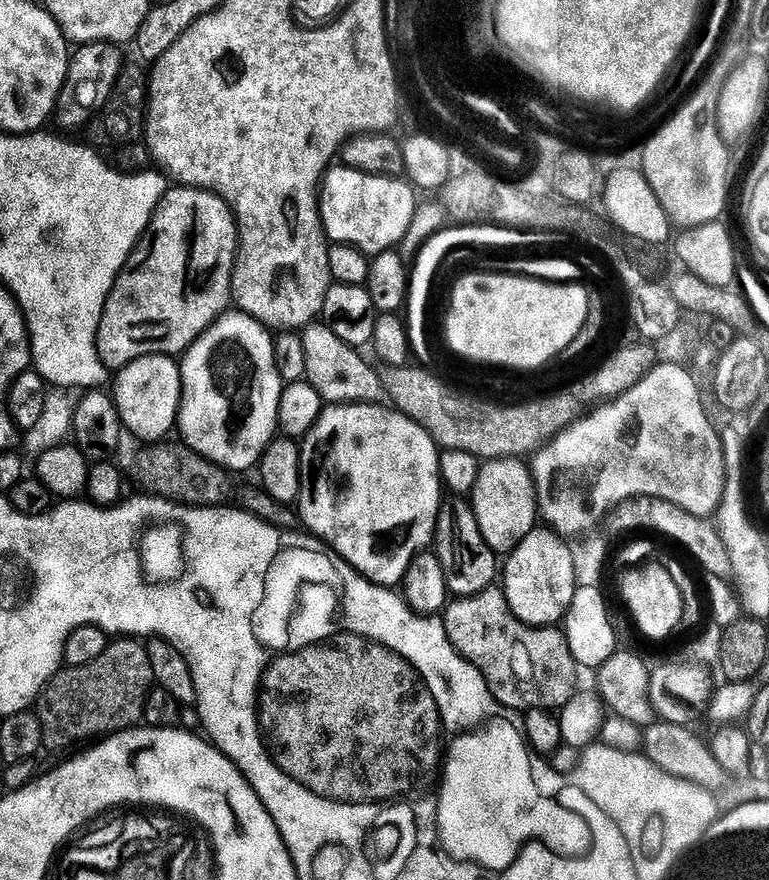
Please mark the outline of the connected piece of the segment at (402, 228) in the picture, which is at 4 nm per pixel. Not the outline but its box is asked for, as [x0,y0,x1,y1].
[320,164,417,258]

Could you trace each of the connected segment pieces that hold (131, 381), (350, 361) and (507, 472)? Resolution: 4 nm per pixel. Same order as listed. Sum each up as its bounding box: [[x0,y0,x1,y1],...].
[[115,356,180,442],[299,322,384,404],[470,458,538,554]]

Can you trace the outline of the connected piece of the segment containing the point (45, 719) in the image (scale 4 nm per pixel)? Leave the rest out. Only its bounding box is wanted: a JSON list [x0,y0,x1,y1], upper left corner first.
[34,638,155,749]

